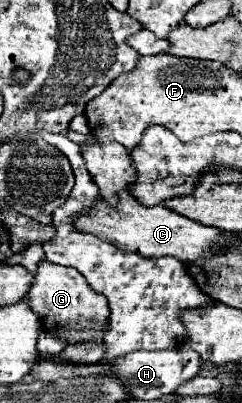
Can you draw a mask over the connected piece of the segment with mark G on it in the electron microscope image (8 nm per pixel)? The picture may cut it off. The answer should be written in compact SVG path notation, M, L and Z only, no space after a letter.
M47 260L39 264L39 270L35 274L35 282L29 290L29 306L33 312L39 314L47 330L55 328L51 332L61 338L67 338L71 344L81 340L101 340L103 326L107 324L107 316L109 316L109 306L105 296L93 292L93 288L85 284L85 278L75 268L57 266Z

